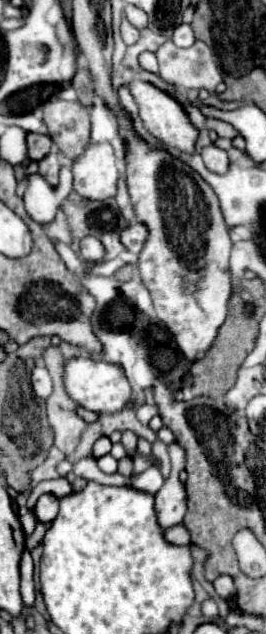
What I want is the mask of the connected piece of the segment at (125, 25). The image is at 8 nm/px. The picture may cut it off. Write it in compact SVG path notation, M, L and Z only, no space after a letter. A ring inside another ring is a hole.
M121 19L121 37L125 45L133 45L139 39L139 31L127 19Z

